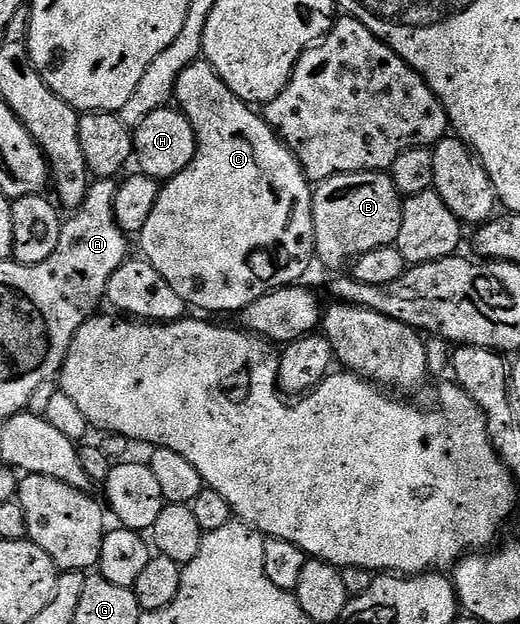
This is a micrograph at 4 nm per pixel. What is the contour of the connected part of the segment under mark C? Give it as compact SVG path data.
M201 58L195 60L190 66L186 66L186 70L182 72L176 83L174 100L184 117L194 126L196 153L190 166L186 166L186 170L179 172L173 180L167 181L161 187L158 202L154 202L154 210L150 210L150 218L146 218L146 226L142 226L142 230L138 234L140 248L144 251L141 253L143 259L148 260L150 266L154 266L154 270L158 270L158 274L162 274L162 278L166 278L166 282L170 282L170 286L183 298L185 305L192 307L193 304L194 307L201 308L204 311L201 313L204 314L212 314L208 312L238 314L246 306L250 306L250 302L262 298L268 292L299 283L301 281L299 279L307 272L311 262L313 264L315 259L312 204L314 188L301 168L299 160L284 144L279 134L264 121L263 115L253 105L236 97L234 90L230 90L230 86L226 86L226 82L222 82L222 78L216 73L214 66L207 60Z

